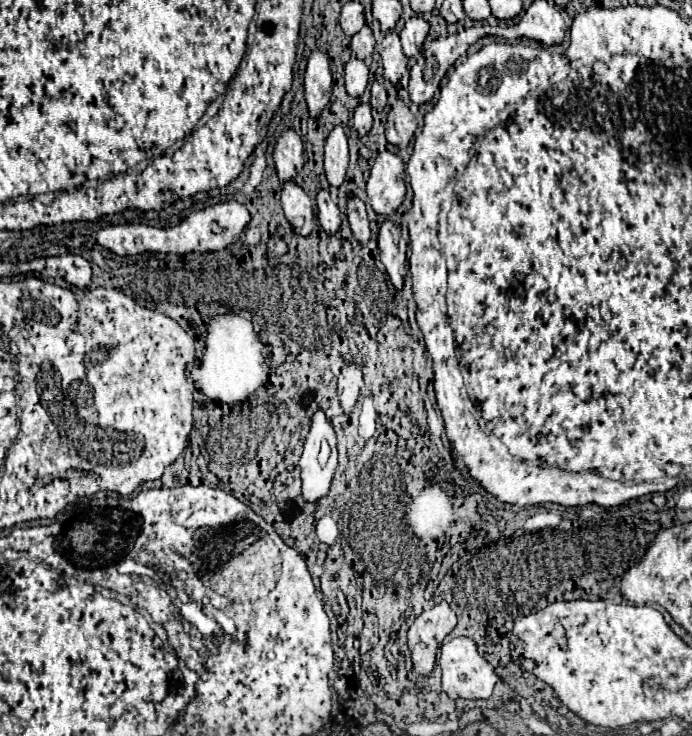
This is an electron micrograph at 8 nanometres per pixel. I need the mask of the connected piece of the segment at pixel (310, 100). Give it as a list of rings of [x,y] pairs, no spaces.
[[[314,50],[308,58],[304,74],[304,96],[310,110],[310,116],[318,116],[330,100],[332,90],[332,72],[328,56],[320,50]]]

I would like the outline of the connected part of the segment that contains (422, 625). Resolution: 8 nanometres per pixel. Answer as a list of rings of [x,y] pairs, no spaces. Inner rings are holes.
[[[446,600],[438,602],[432,610],[424,610],[408,630],[408,648],[412,652],[414,670],[422,676],[430,674],[436,664],[436,652],[442,640],[458,624],[456,612]]]

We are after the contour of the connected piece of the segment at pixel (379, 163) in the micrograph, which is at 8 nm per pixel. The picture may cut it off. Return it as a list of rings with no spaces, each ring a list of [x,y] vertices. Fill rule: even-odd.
[[[382,150],[370,170],[366,184],[368,200],[376,214],[390,216],[404,200],[406,194],[406,172],[402,158],[392,150]]]

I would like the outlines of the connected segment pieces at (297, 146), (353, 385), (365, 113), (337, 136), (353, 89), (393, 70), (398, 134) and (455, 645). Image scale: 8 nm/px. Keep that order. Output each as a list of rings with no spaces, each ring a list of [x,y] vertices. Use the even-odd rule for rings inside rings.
[[[288,128],[280,134],[274,146],[274,164],[278,170],[278,178],[292,180],[304,166],[304,148],[300,136]]]
[[[346,362],[344,368],[340,370],[340,376],[338,376],[338,398],[340,398],[340,404],[342,404],[346,414],[354,408],[362,384],[364,382],[362,382],[362,368],[360,368],[360,364]]]
[[[360,102],[356,112],[354,112],[354,128],[358,130],[360,136],[368,134],[368,130],[372,128],[372,112],[370,112],[370,104]]]
[[[334,126],[330,136],[326,138],[324,148],[324,170],[330,186],[338,188],[344,182],[346,168],[348,168],[348,138],[342,126]]]
[[[352,54],[350,62],[344,68],[344,76],[346,76],[348,94],[350,96],[362,96],[366,86],[368,86],[368,66],[366,66],[366,62]]]
[[[396,32],[386,34],[386,38],[380,44],[380,58],[384,66],[384,78],[390,82],[398,82],[406,74],[406,56],[400,46],[400,38]]]
[[[396,100],[390,108],[388,122],[386,122],[386,140],[396,148],[406,148],[418,128],[418,120],[410,112],[404,100]]]
[[[452,638],[442,644],[440,648],[440,668],[442,668],[442,688],[450,698],[490,698],[496,682],[500,680],[498,674],[494,672],[494,666],[480,656],[478,644],[472,638]]]

